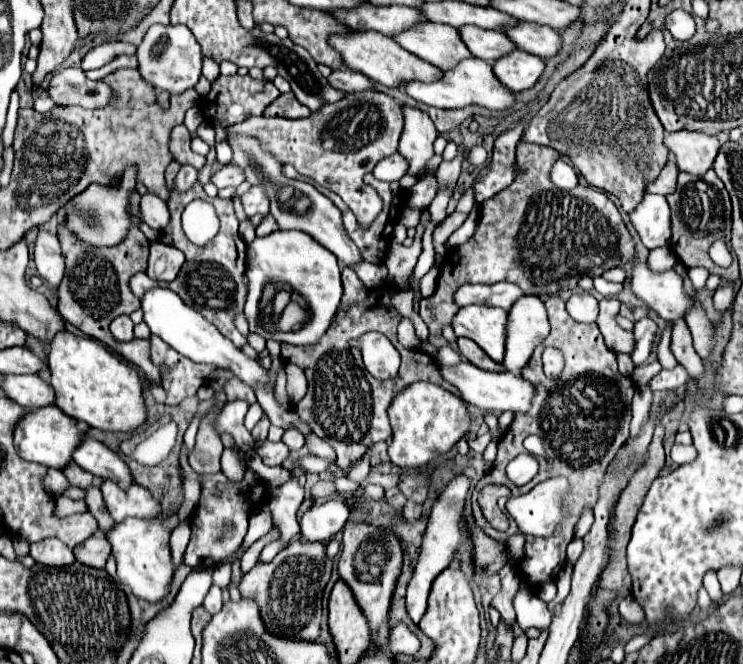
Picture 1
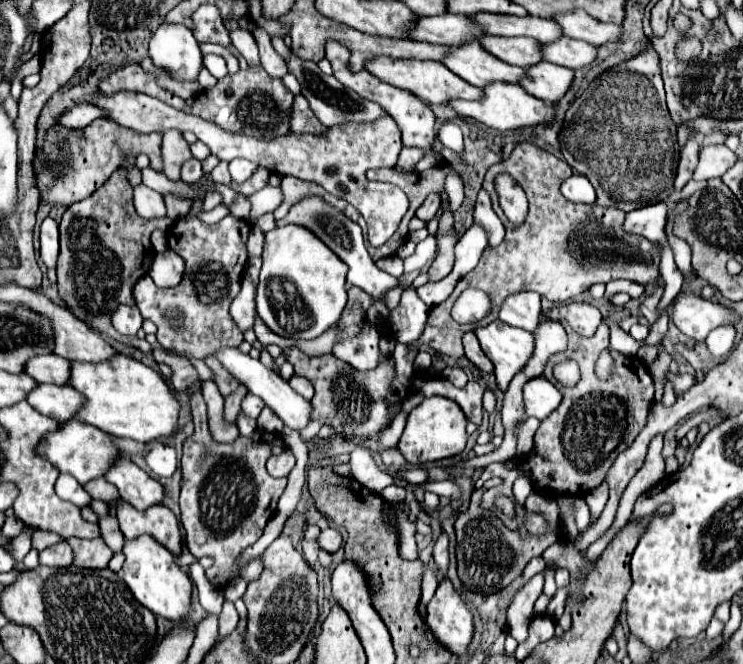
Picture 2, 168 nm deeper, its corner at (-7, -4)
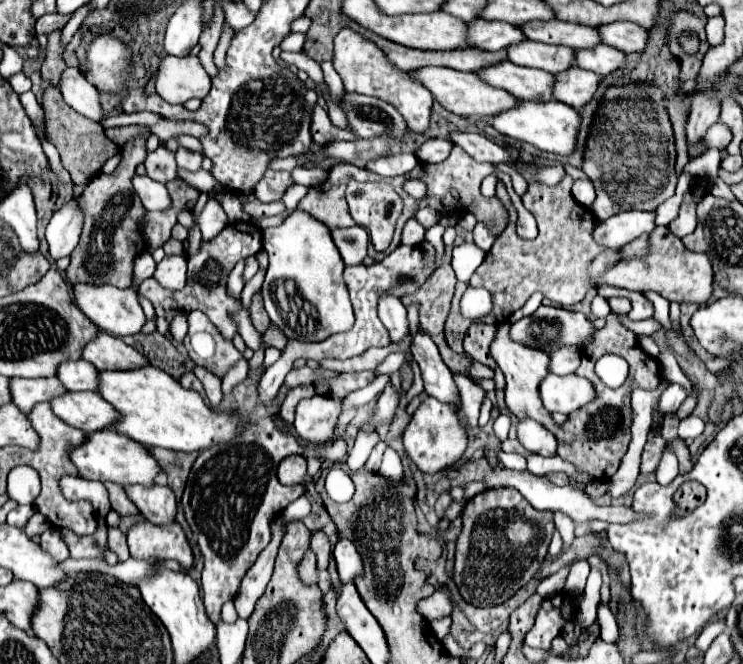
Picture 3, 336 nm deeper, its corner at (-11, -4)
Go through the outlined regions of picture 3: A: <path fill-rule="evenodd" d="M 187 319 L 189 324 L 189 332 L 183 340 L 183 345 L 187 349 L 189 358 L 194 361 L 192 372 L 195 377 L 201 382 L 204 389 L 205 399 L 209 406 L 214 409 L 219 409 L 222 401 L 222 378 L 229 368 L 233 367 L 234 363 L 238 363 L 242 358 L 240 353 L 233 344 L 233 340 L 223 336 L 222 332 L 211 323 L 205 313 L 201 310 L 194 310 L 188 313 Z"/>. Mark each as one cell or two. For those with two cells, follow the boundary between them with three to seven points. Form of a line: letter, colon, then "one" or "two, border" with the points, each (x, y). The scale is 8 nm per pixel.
A: two, border (194, 364), (209, 368), (221, 378)

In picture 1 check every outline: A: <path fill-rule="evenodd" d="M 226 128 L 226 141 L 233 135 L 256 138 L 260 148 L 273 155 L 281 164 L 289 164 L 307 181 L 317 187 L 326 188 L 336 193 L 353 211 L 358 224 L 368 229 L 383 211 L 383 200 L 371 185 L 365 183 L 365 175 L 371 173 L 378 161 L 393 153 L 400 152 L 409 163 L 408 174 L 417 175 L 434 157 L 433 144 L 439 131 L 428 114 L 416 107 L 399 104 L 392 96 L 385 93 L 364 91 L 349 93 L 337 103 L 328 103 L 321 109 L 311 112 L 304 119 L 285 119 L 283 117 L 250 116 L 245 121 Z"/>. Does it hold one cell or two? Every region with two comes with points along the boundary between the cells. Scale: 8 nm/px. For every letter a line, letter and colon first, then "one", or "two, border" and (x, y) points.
A: two, border (401, 104), (403, 124), (397, 144), (398, 151)

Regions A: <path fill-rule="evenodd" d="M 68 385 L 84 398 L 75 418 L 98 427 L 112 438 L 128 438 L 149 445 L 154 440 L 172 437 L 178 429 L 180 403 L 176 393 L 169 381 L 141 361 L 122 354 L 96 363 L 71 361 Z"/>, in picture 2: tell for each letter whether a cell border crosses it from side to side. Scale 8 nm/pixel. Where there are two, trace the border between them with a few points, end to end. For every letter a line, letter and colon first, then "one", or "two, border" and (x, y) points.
A: one

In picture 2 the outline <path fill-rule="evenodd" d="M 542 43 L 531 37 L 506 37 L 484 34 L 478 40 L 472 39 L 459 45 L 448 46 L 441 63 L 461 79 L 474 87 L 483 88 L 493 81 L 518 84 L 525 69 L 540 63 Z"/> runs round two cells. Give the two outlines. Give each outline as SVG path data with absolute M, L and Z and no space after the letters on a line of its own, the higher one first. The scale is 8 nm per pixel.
M484 34L478 39L484 51L491 53L504 63L527 69L531 65L540 63L542 43L531 37L506 37Z
M478 40L448 46L440 61L449 71L474 87L483 88L493 81L518 84L525 69L504 63L484 51Z

